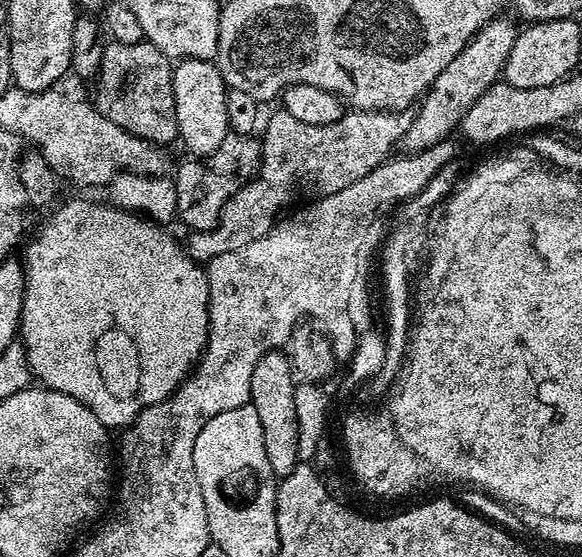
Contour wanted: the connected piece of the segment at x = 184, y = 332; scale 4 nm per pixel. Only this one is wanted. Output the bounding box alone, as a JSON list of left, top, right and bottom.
[19,199,209,429]

